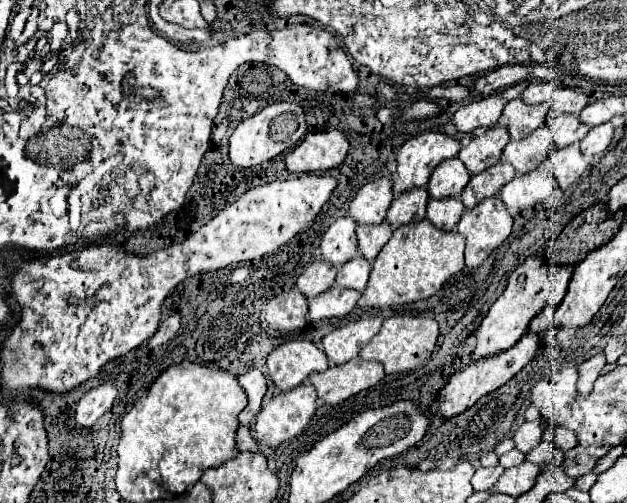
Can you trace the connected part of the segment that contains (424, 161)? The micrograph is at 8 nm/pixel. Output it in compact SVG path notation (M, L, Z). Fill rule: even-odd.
M424 131L408 139L396 155L398 169L394 179L394 193L426 187L434 167L444 159L456 157L458 151L460 143L440 131Z

